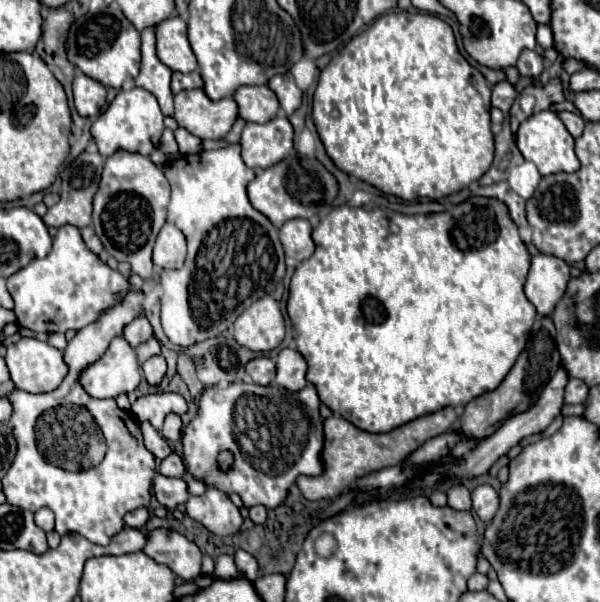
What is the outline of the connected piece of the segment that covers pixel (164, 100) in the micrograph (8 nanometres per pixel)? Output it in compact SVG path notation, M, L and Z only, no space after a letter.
M150 26L140 32L142 34L142 68L134 82L136 82L136 86L142 86L144 90L148 90L156 96L165 117L173 116L174 100L172 92L170 92L172 70L166 64L162 64L160 58L156 56L154 30L156 30L156 26Z

